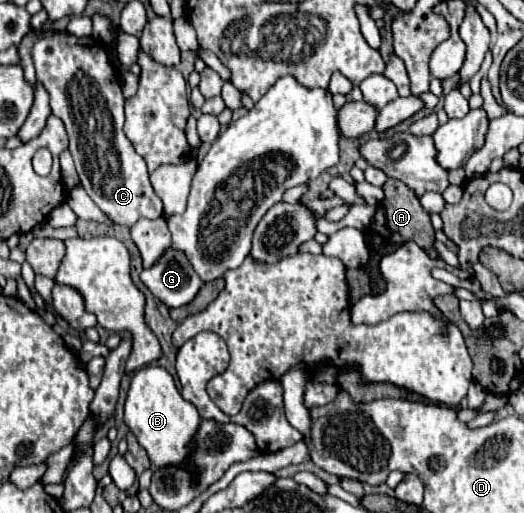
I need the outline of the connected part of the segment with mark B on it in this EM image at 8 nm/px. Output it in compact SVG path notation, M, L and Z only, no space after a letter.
M146 366L136 372L132 378L128 398L124 404L124 422L136 434L140 446L148 452L154 468L160 466L184 466L184 470L196 474L196 466L192 466L192 438L196 438L196 430L200 428L200 414L196 406L182 398L172 376L160 366Z

